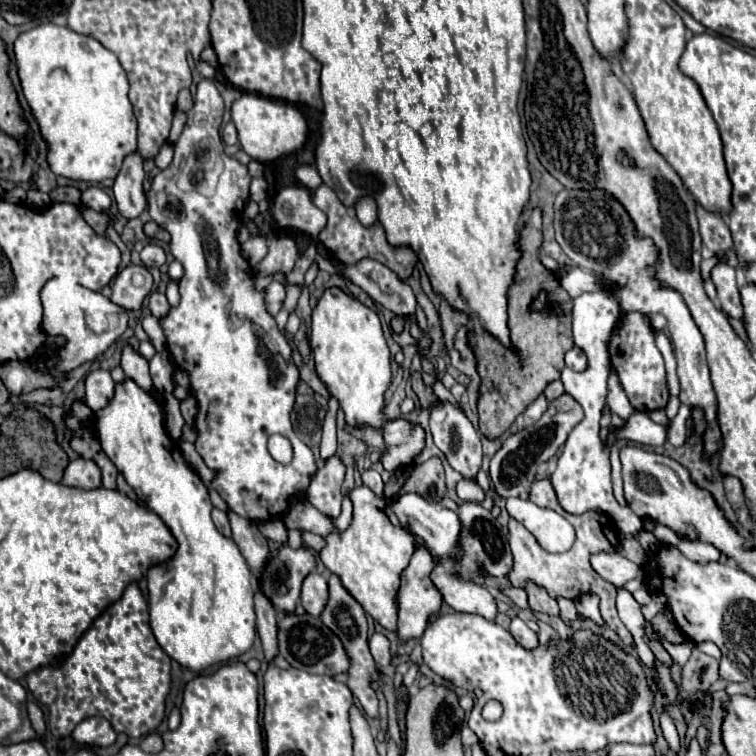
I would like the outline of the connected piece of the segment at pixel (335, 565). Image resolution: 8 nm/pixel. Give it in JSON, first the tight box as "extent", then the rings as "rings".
{"extent":[319,486,415,632],"rings":[[[367,486],[353,488],[349,498],[353,502],[353,520],[345,532],[331,532],[323,538],[325,546],[319,550],[319,558],[329,572],[341,578],[343,588],[375,622],[379,622],[389,632],[395,632],[395,594],[399,588],[399,576],[405,570],[409,556],[415,552],[413,536],[399,524],[389,504],[375,496]]]}

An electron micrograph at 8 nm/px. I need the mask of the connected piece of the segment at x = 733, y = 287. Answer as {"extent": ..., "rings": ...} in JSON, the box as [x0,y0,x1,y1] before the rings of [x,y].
{"extent":[711,262,743,318],"rings":[[[719,262],[713,266],[711,270],[711,280],[717,288],[717,298],[721,302],[721,308],[725,314],[729,314],[731,318],[743,318],[743,306],[741,306],[741,298],[739,298],[739,286],[735,280],[735,268]]]}

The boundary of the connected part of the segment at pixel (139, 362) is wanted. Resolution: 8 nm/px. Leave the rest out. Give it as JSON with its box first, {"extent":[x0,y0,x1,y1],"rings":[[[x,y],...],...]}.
{"extent":[121,344,155,394],"rings":[[[129,344],[123,348],[121,368],[139,388],[147,390],[149,394],[155,394],[155,388],[153,388],[153,382],[149,376],[149,362],[143,356],[139,356]]]}

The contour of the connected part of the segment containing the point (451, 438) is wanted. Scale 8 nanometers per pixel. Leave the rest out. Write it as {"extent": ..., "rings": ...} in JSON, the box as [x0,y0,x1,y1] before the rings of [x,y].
{"extent":[429,402,481,480],"rings":[[[439,402],[437,406],[431,408],[431,418],[429,418],[431,434],[439,450],[447,456],[449,464],[463,474],[467,480],[475,480],[479,468],[481,468],[481,436],[473,428],[473,424],[467,420],[467,416],[461,412],[457,404],[451,402]]]}

